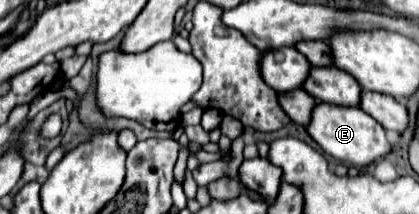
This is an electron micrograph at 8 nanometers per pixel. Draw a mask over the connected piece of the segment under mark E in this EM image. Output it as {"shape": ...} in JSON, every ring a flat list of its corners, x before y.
{"shape":[[315,104,313,112,311,112,311,122,307,124,307,132,309,136,323,148,325,154,349,164,349,166,357,166,357,168,365,168,371,162,383,158,391,146,385,138,385,130,383,126,373,120,371,116,367,116,361,108,339,108,335,104]]}

